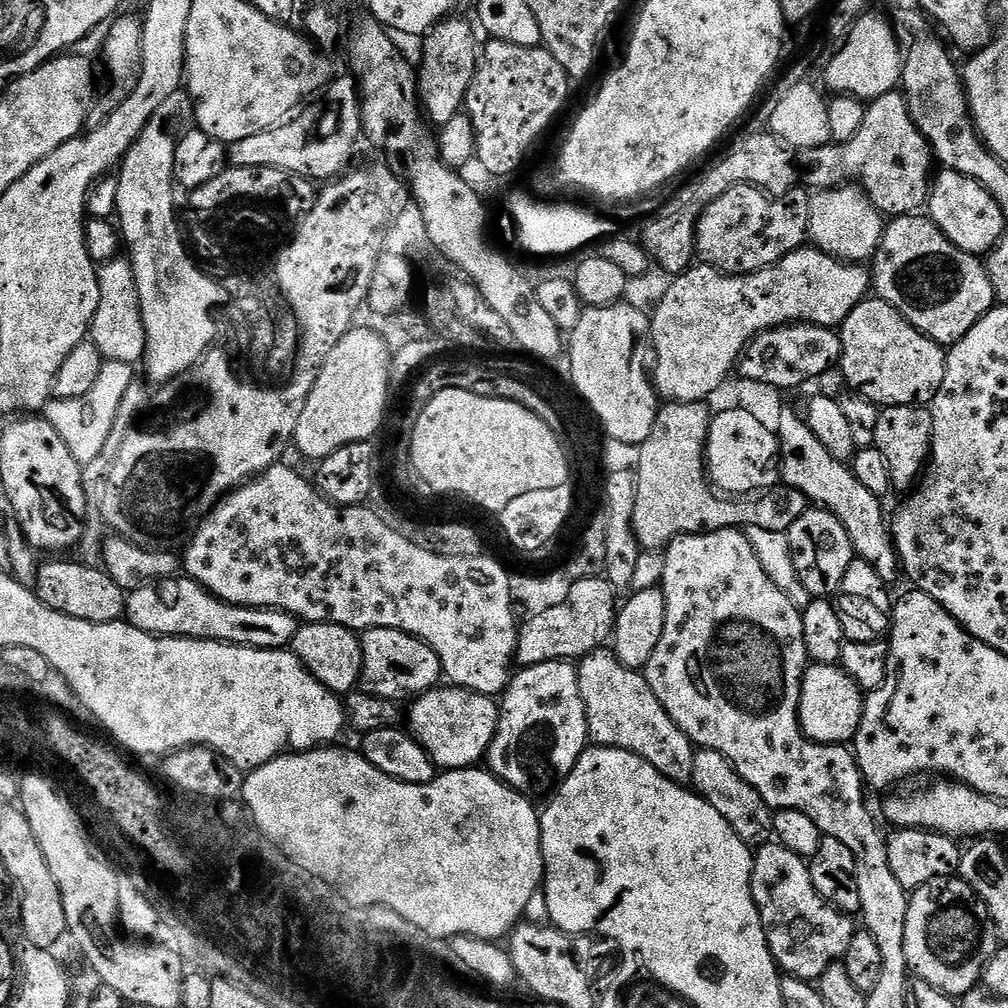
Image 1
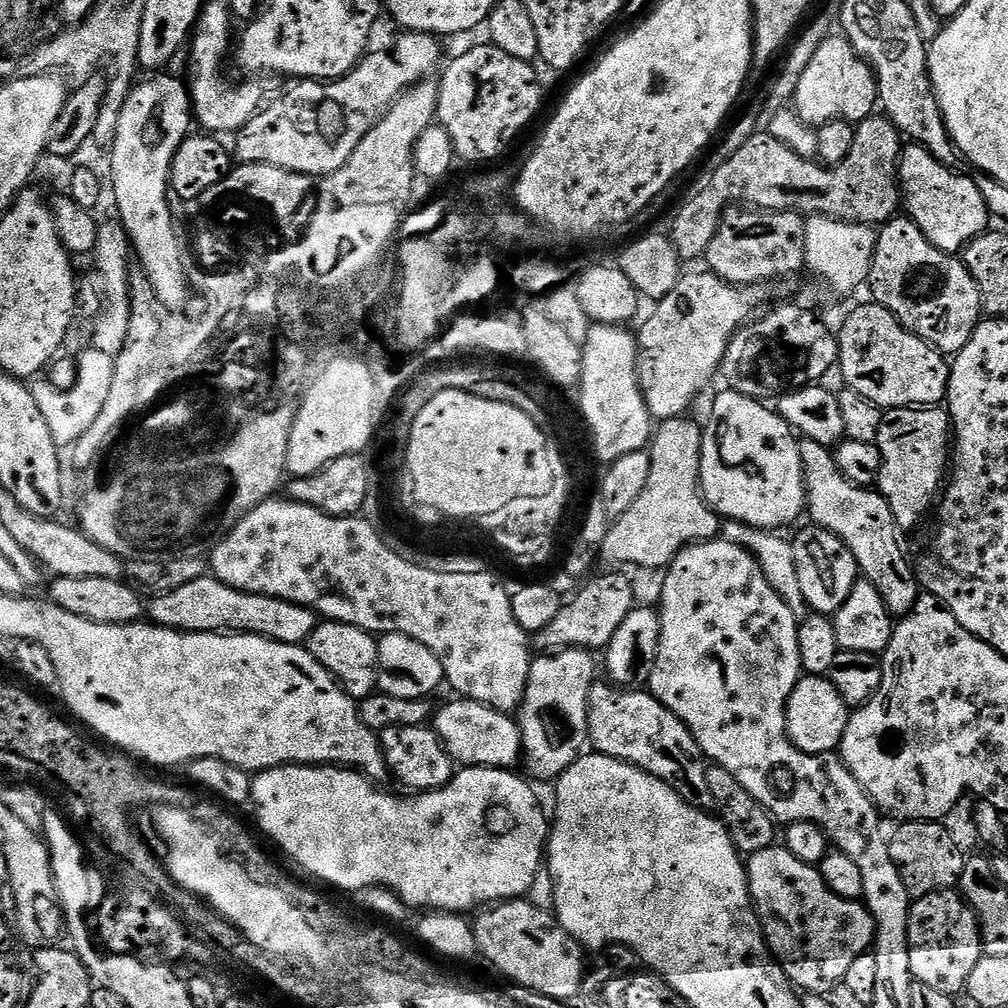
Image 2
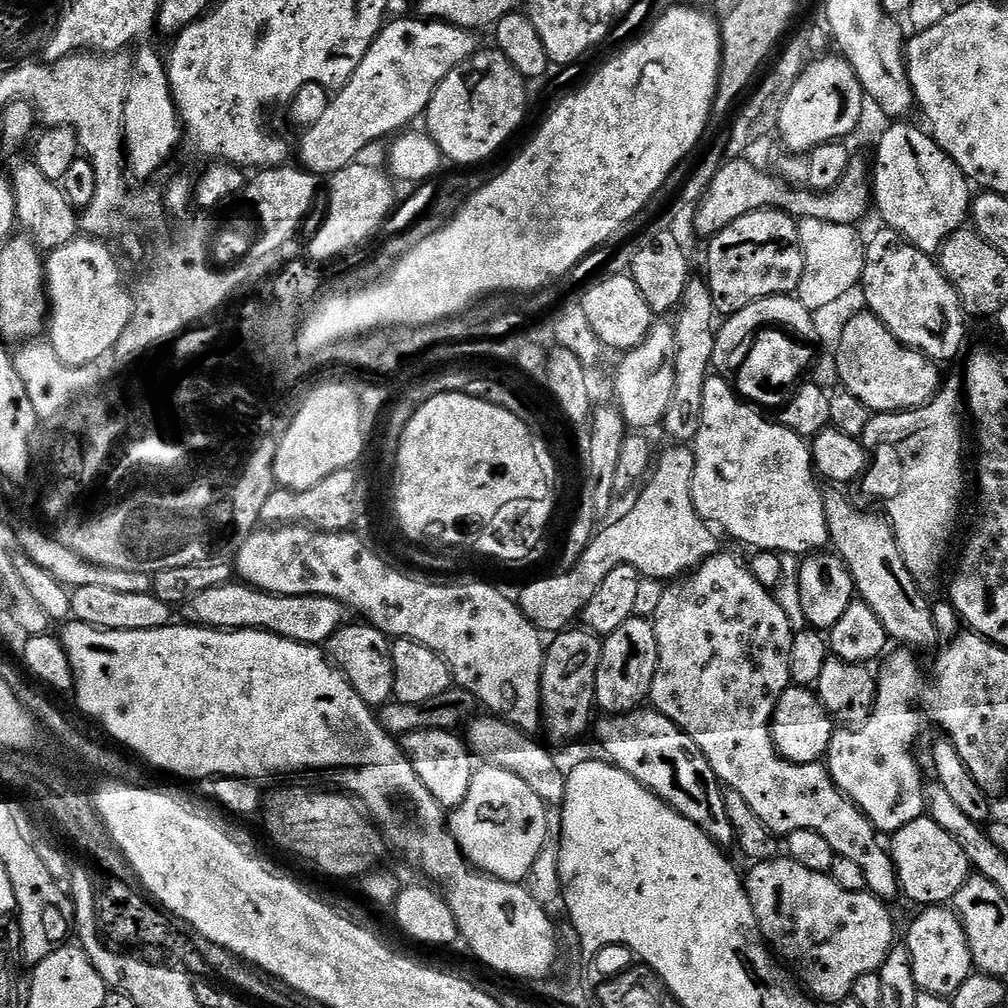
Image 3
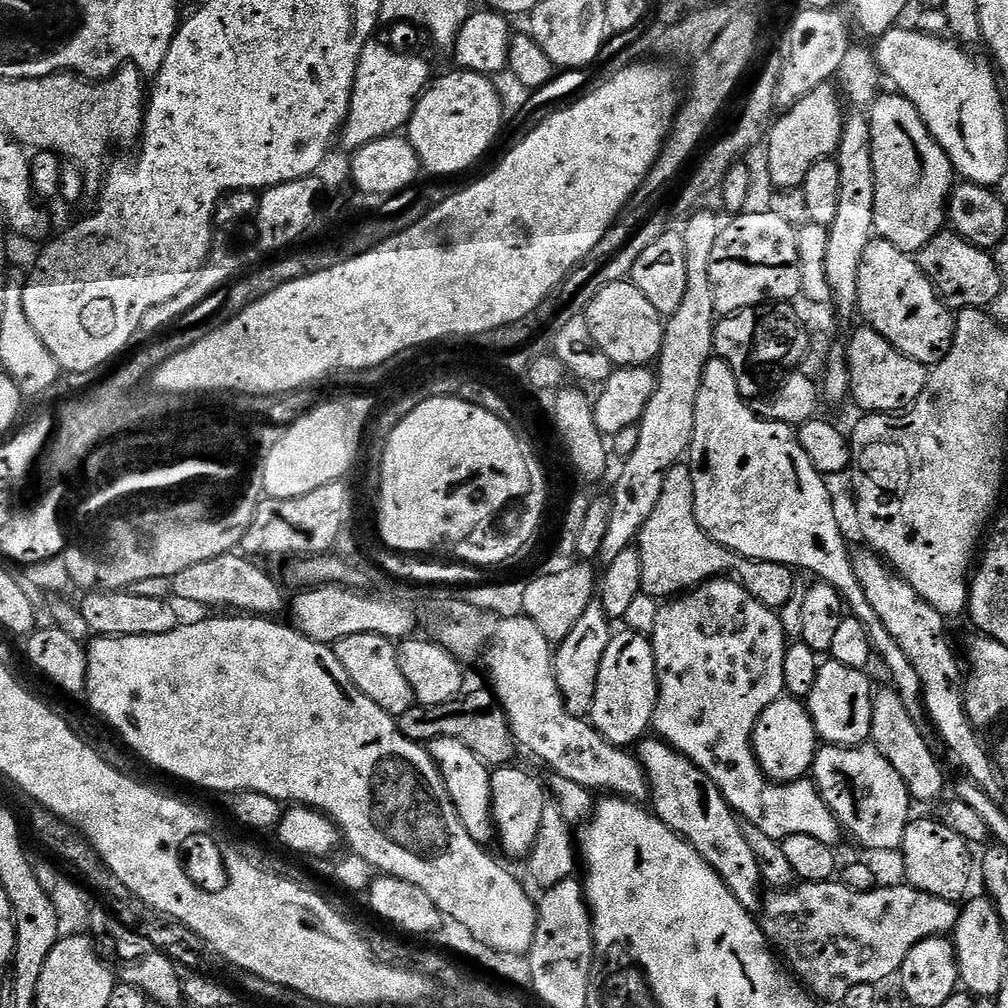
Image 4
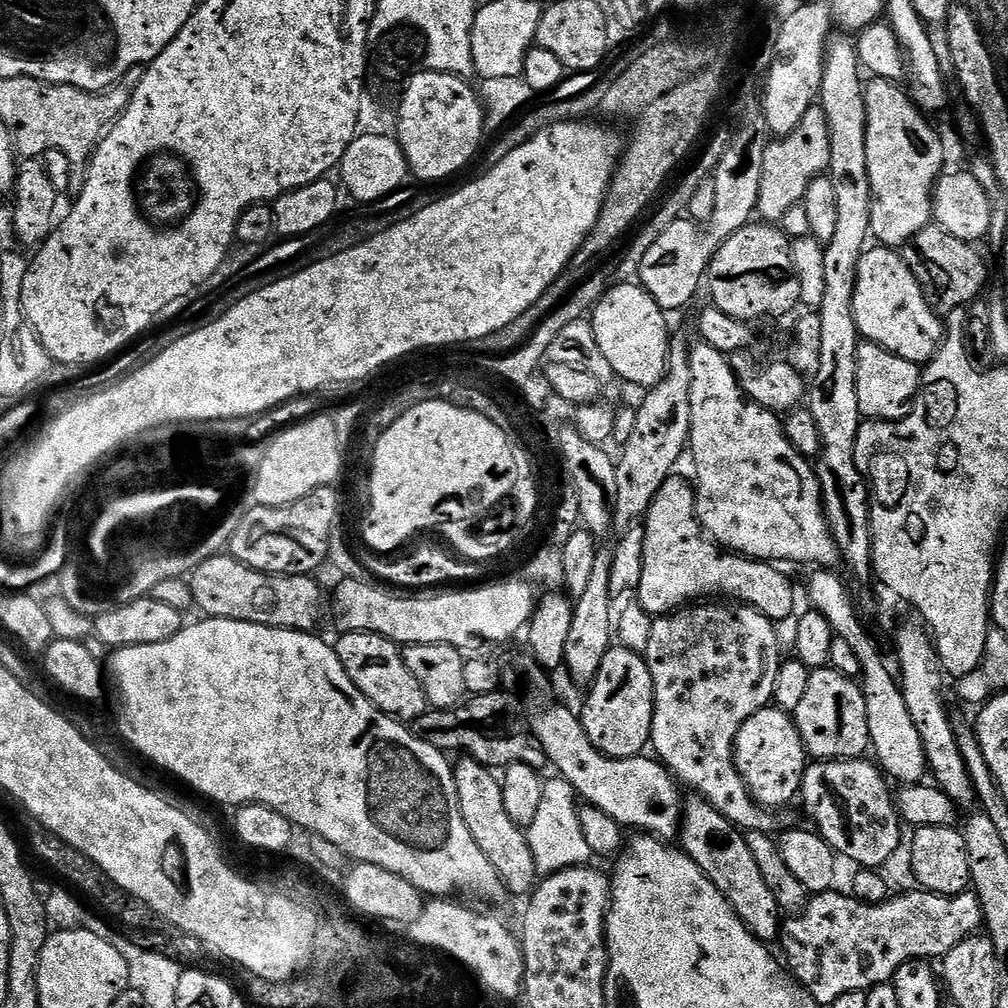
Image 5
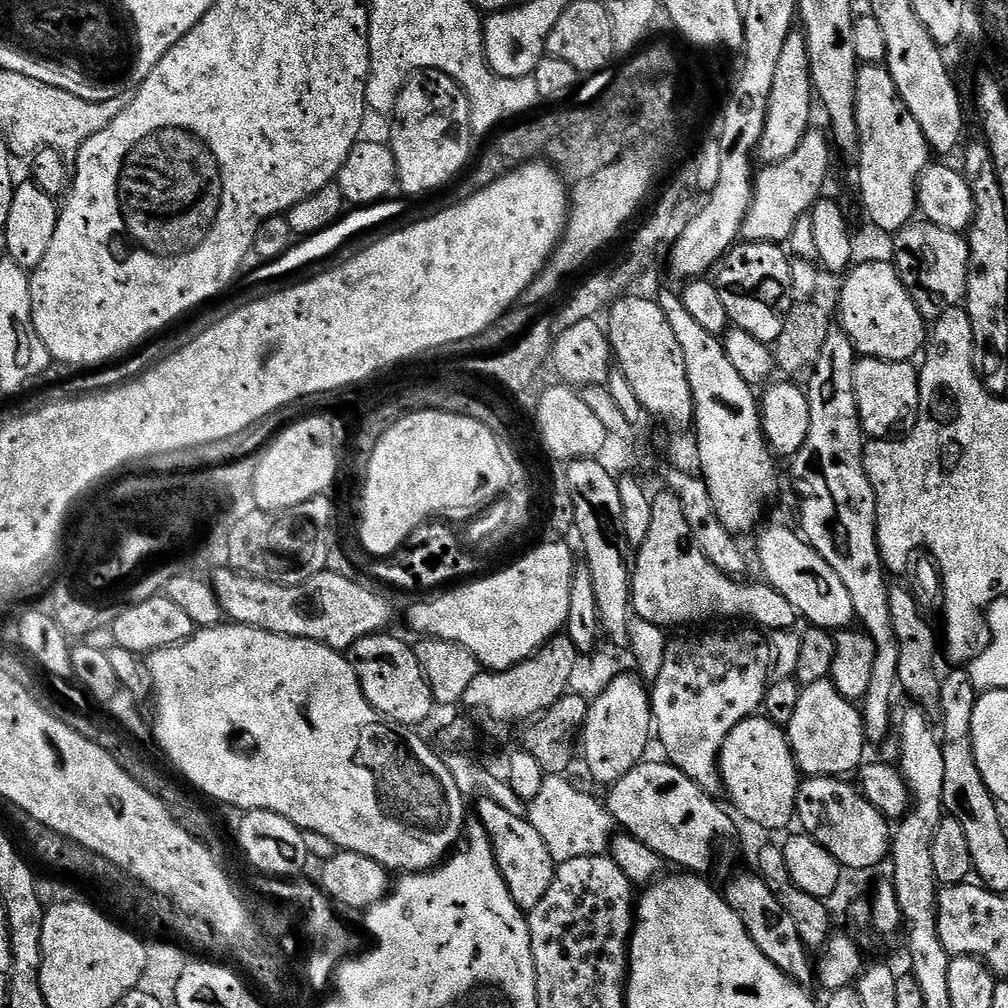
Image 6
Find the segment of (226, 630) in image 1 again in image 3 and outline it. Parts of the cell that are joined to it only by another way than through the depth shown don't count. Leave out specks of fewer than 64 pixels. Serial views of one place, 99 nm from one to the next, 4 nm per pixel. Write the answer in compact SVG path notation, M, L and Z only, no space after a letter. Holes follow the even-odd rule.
M229 582L194 594L186 605L187 619L202 628L259 630L299 644L327 645L328 639L346 622L346 609L334 598L279 596L262 592L243 582Z

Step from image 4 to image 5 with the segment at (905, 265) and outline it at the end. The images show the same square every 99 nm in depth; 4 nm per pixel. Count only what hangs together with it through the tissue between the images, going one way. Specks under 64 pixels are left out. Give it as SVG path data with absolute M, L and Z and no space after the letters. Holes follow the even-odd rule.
M872 246L862 254L854 286L854 318L867 343L882 346L906 362L927 365L944 343L945 321L932 309L911 266L895 248Z

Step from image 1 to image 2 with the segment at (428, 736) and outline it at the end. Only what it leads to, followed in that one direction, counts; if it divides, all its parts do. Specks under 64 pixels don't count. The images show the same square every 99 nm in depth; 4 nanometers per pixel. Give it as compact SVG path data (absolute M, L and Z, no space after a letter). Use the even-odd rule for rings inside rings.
M452 699L456 700L435 709L434 727L453 761L469 768L515 769L515 764L521 763L524 750L519 723L509 713L494 710L477 700Z

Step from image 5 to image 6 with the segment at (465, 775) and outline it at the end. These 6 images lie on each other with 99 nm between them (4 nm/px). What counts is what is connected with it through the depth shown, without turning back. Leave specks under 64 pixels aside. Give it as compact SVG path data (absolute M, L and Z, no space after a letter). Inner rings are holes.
M481 799L476 805L478 823L486 830L492 843L492 853L500 867L502 878L510 890L510 898L518 907L530 910L542 902L546 890L550 890L550 882L554 878L558 864L552 859L550 850L546 848L543 838L535 830L528 818L515 816L510 811L492 800Z

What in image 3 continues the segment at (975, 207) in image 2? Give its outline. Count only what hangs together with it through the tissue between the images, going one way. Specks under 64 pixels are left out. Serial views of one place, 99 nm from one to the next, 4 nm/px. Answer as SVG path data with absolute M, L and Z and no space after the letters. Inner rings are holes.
M912 122L889 123L887 125L889 128L880 136L880 145L876 148L876 168L874 164L874 175L871 177L872 187L874 189L874 208L875 211L880 211L880 216L884 219L883 223L887 225L887 227L895 228L897 234L903 236L905 240L909 240L915 248L929 254L936 254L939 253L941 246L944 245L945 240L947 240L950 234L954 234L959 228L965 227L966 221L970 216L974 192L971 192L973 189L970 187L968 177L965 176L962 169L940 149L940 145L936 143L936 137L925 131L923 127L920 129L918 125L908 123Z

